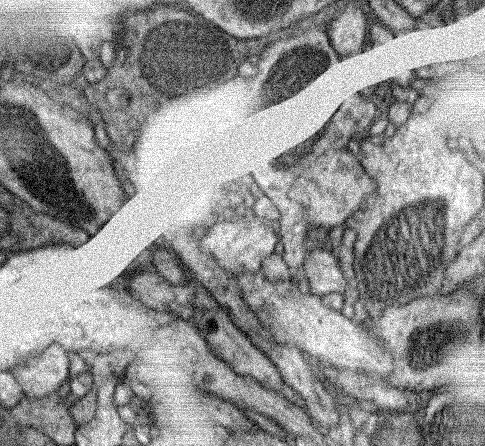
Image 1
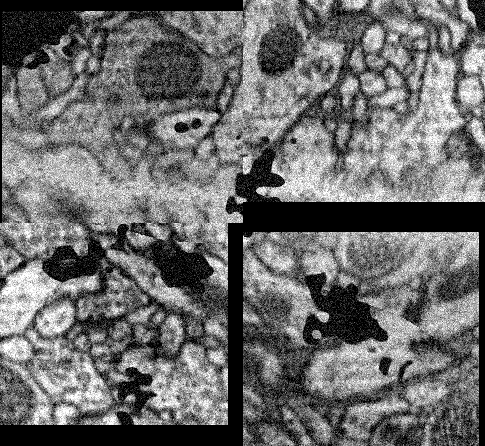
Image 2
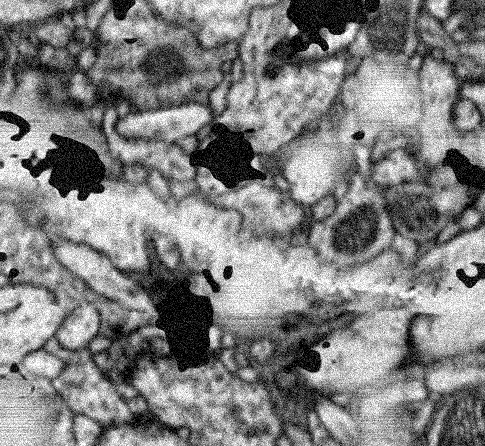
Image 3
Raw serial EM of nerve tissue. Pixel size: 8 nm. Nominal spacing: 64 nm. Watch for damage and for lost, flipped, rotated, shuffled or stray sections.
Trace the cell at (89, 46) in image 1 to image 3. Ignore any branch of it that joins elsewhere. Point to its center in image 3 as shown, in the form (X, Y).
(56, 34)

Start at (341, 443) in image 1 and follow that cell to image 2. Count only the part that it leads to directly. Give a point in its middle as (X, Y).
(357, 422)

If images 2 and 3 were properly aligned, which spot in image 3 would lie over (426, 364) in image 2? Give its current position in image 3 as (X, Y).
(437, 351)

